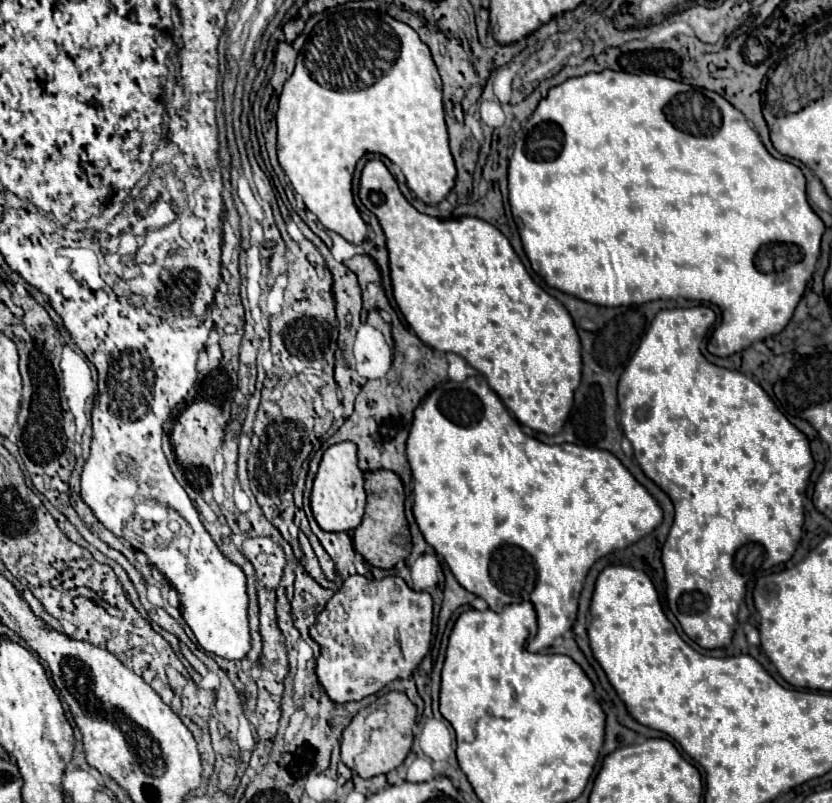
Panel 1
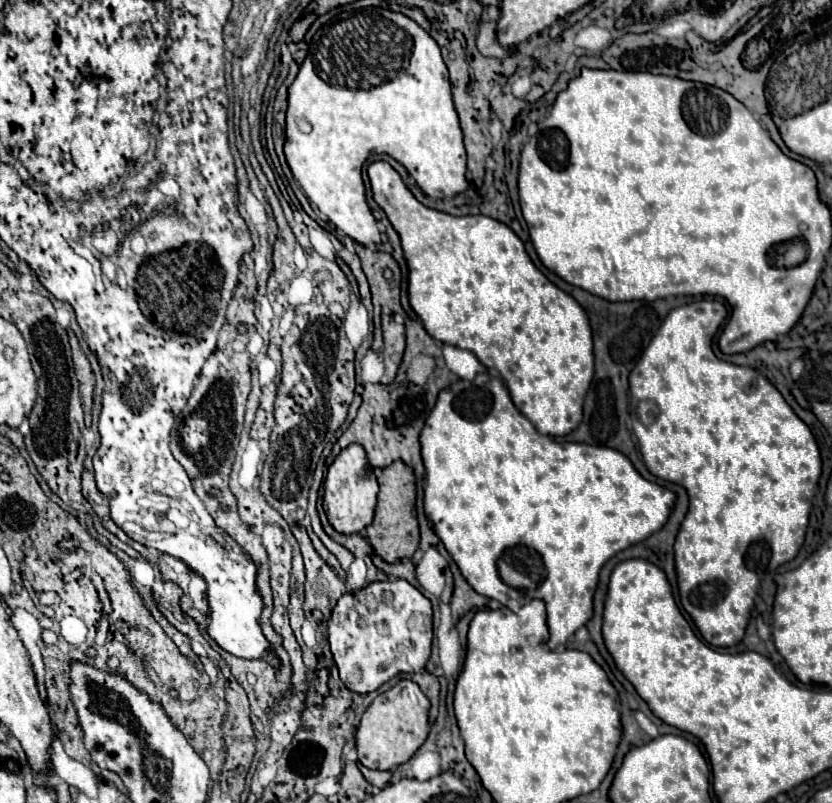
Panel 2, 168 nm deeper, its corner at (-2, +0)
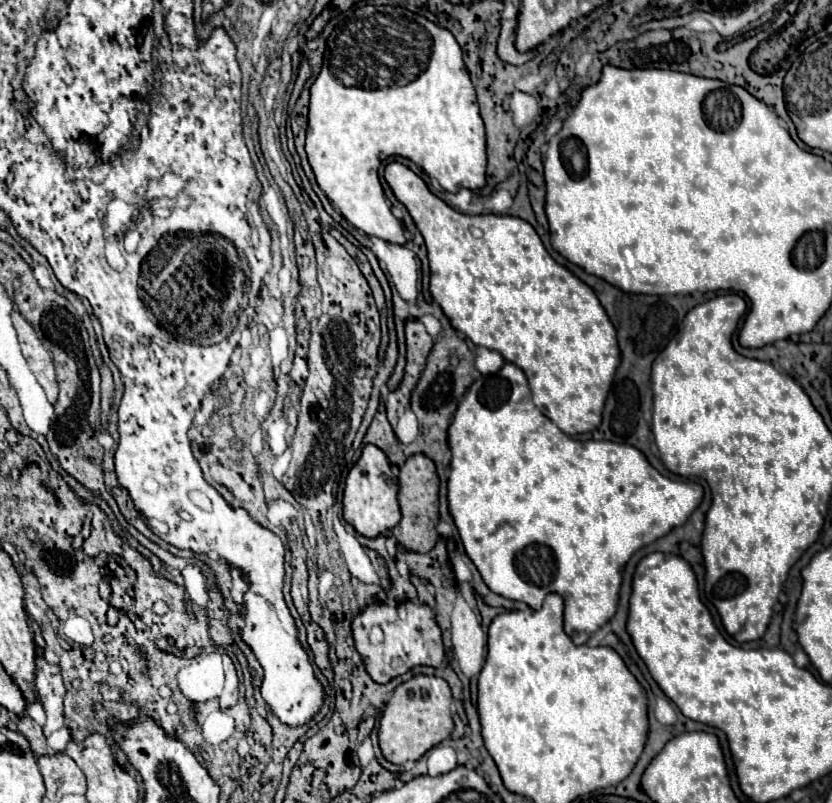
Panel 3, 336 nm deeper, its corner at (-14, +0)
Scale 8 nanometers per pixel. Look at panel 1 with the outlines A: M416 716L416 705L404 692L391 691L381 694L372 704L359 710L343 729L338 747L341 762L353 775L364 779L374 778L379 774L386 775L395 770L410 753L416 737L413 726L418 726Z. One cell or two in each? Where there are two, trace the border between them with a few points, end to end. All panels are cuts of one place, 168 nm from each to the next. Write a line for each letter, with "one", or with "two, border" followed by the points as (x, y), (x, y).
A: one

